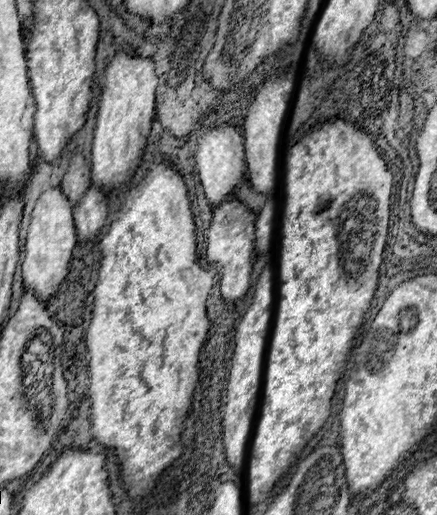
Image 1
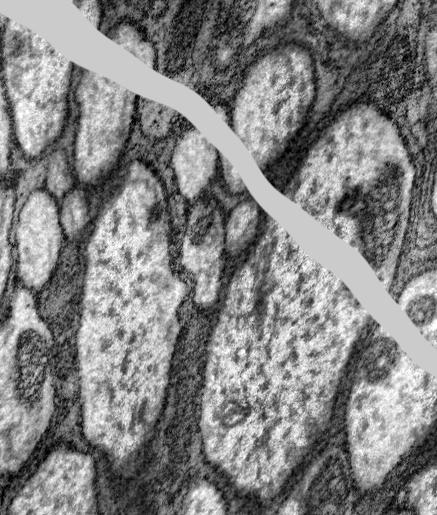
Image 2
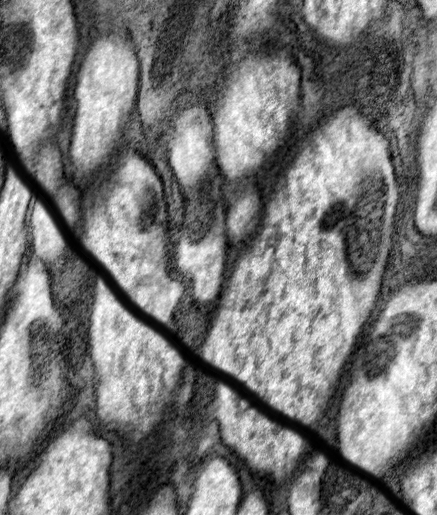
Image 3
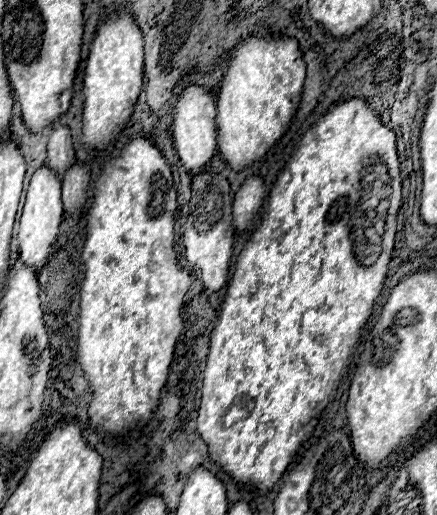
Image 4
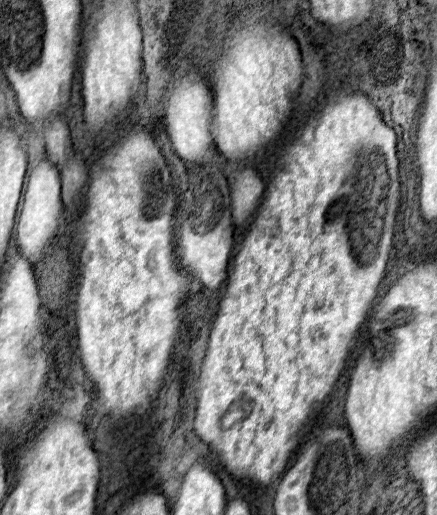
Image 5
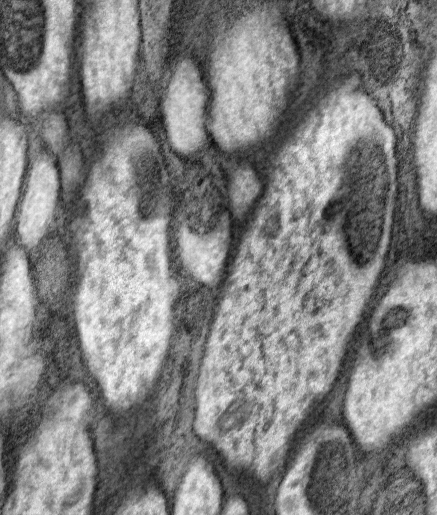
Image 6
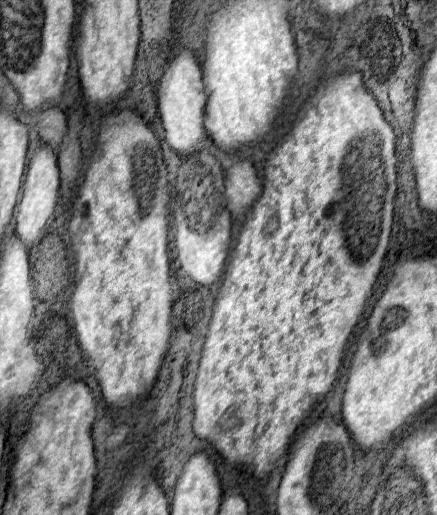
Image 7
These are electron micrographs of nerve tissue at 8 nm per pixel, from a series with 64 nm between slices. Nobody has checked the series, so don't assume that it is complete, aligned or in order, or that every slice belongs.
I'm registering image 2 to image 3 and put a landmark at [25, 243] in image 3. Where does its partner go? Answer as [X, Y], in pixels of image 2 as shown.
[10, 260]

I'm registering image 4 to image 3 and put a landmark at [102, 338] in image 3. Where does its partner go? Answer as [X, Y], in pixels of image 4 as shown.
[91, 350]

